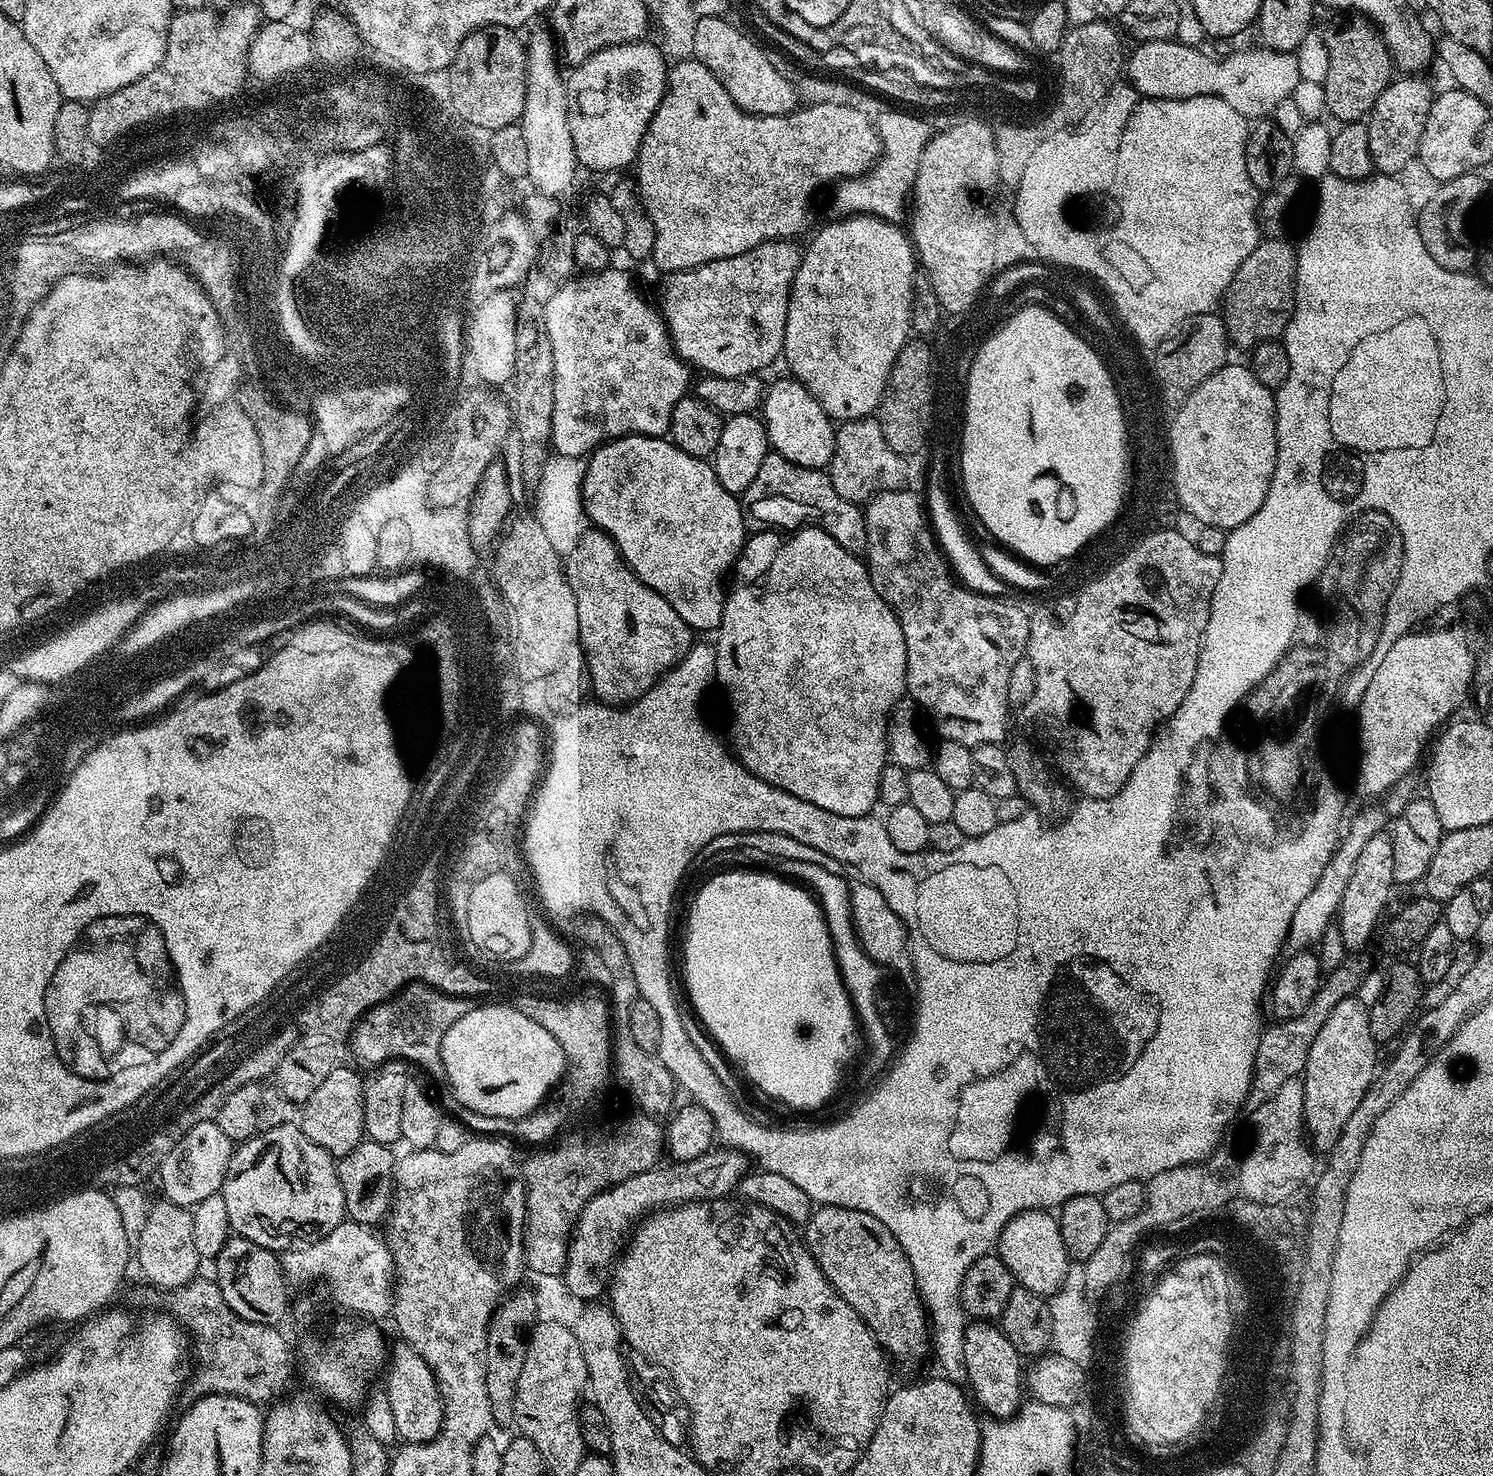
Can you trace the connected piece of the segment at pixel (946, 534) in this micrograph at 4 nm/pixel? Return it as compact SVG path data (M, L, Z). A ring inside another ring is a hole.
M933 451L931 453L930 472L928 474L928 496L926 492L926 511L928 514L929 524L932 525L933 535L936 537L937 544L941 548L941 553L948 561L953 575L963 584L964 587L971 589L973 592L982 593L986 596L1005 595L1008 585L1004 580L998 578L996 574L983 562L982 556L969 538L967 528L964 527L963 521L959 517L959 511L944 488L944 470L948 467L944 457Z

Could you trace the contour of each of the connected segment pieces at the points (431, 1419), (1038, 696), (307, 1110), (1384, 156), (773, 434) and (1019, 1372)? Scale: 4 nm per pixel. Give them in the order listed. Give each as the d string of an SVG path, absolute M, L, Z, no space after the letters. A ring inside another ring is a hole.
M396 1342L396 1345L391 1345L390 1348L390 1355L387 1357L386 1360L386 1373L388 1372L388 1377L384 1380L384 1388L382 1388L383 1395L388 1397L388 1401L390 1402L390 1414L394 1414L394 1426L396 1427L396 1434L397 1437L404 1444L425 1444L426 1442L430 1442L431 1440L438 1435L442 1429L444 1428L444 1400L440 1397L440 1384L434 1378L434 1374L430 1370L430 1366L428 1363L421 1358L421 1356L414 1351L410 1345L405 1344L403 1342Z
M1164 526L1164 536L1152 536L1152 540L1144 540L1144 544L1140 544L1140 548L1136 548L1136 552L1132 552L1132 556L1128 556L1128 560L1124 560L1124 564L1120 564L1120 568L1116 568L1112 576L1091 579L1090 586L1080 596L1060 594L1057 600L1052 600L1049 604L1042 605L1036 613L1034 611L1031 613L1028 621L1026 659L1034 666L1036 681L1034 694L1022 712L1023 715L1028 715L1037 738L1048 747L1047 755L1058 769L1059 775L1073 789L1076 787L1081 792L1079 794L1081 797L1104 800L1120 791L1121 785L1128 780L1129 773L1144 756L1144 750L1150 742L1148 737L1150 729L1164 724L1182 705L1183 699L1186 698L1194 682L1194 674L1198 670L1198 654L1206 630L1210 602L1218 586L1218 578L1222 578L1223 573L1224 565L1220 556L1204 554L1202 550L1198 550L1195 539L1188 537L1187 540L1182 533L1175 532L1174 527Z
M349 1066L336 1068L321 1083L303 1105L304 1113L298 1119L299 1127L322 1150L332 1152L336 1148L343 1149L353 1141L365 1139L364 1135L364 1092L366 1089L365 1077L360 1077ZM349 1143L349 1144L348 1144ZM343 1144L348 1144L344 1145Z
M1408 74L1400 80L1393 79L1391 84L1378 94L1378 102L1368 111L1366 123L1370 138L1370 154L1375 171L1380 174L1400 174L1408 163L1417 159L1420 151L1422 130L1426 126L1426 114L1434 99L1434 91L1423 80L1423 75Z
M776 380L767 385L762 405L764 428L768 432L768 443L771 451L782 458L807 468L827 469L832 463L836 428L833 420L818 406L814 394L806 390L799 380Z
M972 1320L964 1331L964 1341L959 1355L964 1359L968 1380L976 1394L975 1403L985 1408L989 1417L1006 1420L1013 1416L1026 1396L1025 1369L1020 1368L1022 1354L1006 1338L1006 1334L995 1323L986 1320Z

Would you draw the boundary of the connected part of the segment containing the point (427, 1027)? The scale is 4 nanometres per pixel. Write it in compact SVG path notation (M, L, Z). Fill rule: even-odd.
M428 984L405 985L397 994L374 1005L356 1021L351 1033L351 1055L356 1055L364 1064L380 1064L376 1066L396 1062L392 1060L409 1060L412 1064L430 1067L442 1046L442 1038L446 1034L444 1028L450 1030L450 1026L454 1026L452 1020L458 1022L456 1016L460 1018L460 1012L464 1012L464 1004L456 1004L459 996L444 1000L446 995ZM428 1016L436 1016L436 1036L432 1036L432 1020L428 1020Z

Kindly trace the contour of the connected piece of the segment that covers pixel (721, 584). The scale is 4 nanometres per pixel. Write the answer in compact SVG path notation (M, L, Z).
M620 436L616 440L610 440L606 444L600 445L587 457L587 468L584 476L583 505L587 519L593 520L593 525L599 526L603 531L612 537L612 541L618 546L618 550L623 554L624 561L632 567L643 584L650 586L659 596L664 596L670 606L678 615L688 623L688 627L697 633L708 632L719 629L720 619L724 613L724 598L726 595L726 581L730 573L735 569L736 562L740 558L740 551L744 549L746 531L744 532L744 520L746 513L741 501L733 493L718 482L716 472L707 459L699 456L691 456L677 448L671 439L658 436Z

